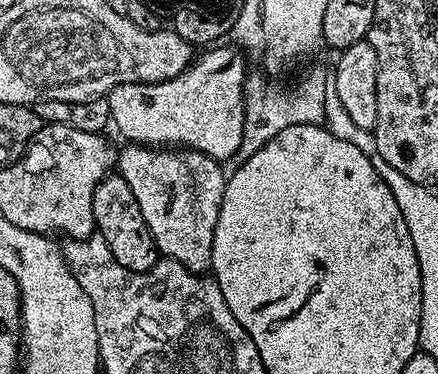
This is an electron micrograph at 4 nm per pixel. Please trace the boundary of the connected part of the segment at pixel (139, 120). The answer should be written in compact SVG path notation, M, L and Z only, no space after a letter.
M212 46L195 57L182 74L157 84L119 84L106 99L112 124L125 141L145 146L193 148L221 162L235 157L244 129L246 56L239 47Z

